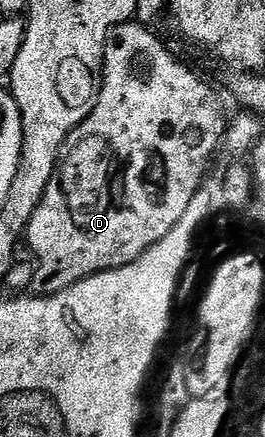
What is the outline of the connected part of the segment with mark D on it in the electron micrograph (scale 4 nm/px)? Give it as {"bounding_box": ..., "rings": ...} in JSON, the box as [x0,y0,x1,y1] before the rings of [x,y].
{"bounding_box":[25,20,228,295],"rings":[[[132,20],[114,26],[107,35],[99,98],[93,112],[69,132],[45,196],[29,220],[25,244],[36,258],[35,266],[43,281],[40,295],[55,294],[91,274],[134,262],[144,250],[169,236],[173,224],[185,216],[189,200],[204,185],[207,165],[227,133],[228,119],[223,118],[223,106],[214,88],[175,58],[151,30]]]}

